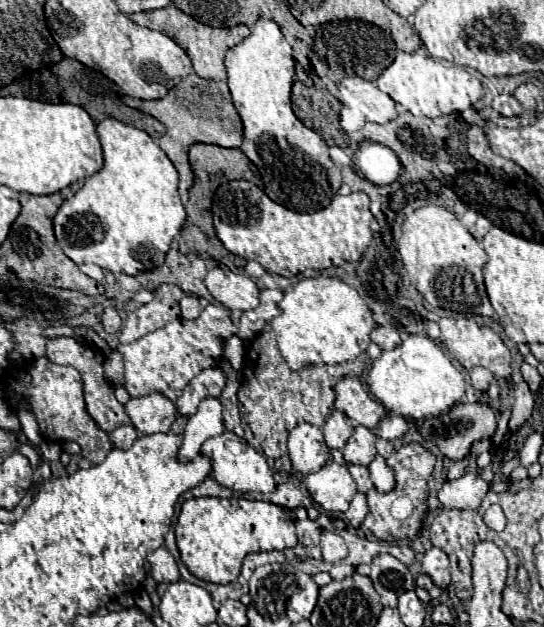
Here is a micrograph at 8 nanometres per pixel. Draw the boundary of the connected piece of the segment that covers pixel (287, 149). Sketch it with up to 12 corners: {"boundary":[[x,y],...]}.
{"boundary":[[273,20],[227,52],[241,150],[265,194],[317,212],[341,172],[293,114],[293,50]]}

